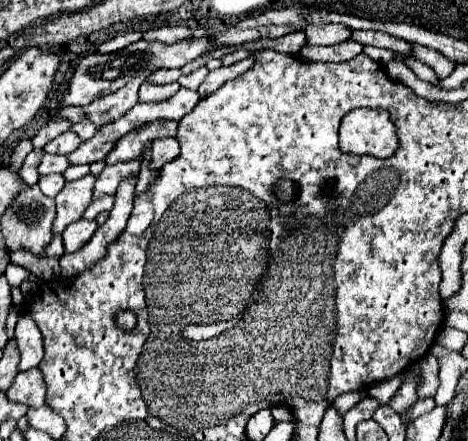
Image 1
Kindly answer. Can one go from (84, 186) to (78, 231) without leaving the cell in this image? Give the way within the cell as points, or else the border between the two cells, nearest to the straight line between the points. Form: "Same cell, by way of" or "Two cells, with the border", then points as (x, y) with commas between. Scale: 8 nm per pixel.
Two cells, with the border (61, 235), (63, 233), (63, 230), (67, 226), (69, 226), (69, 224), (77, 222), (77, 220), (83, 219)

